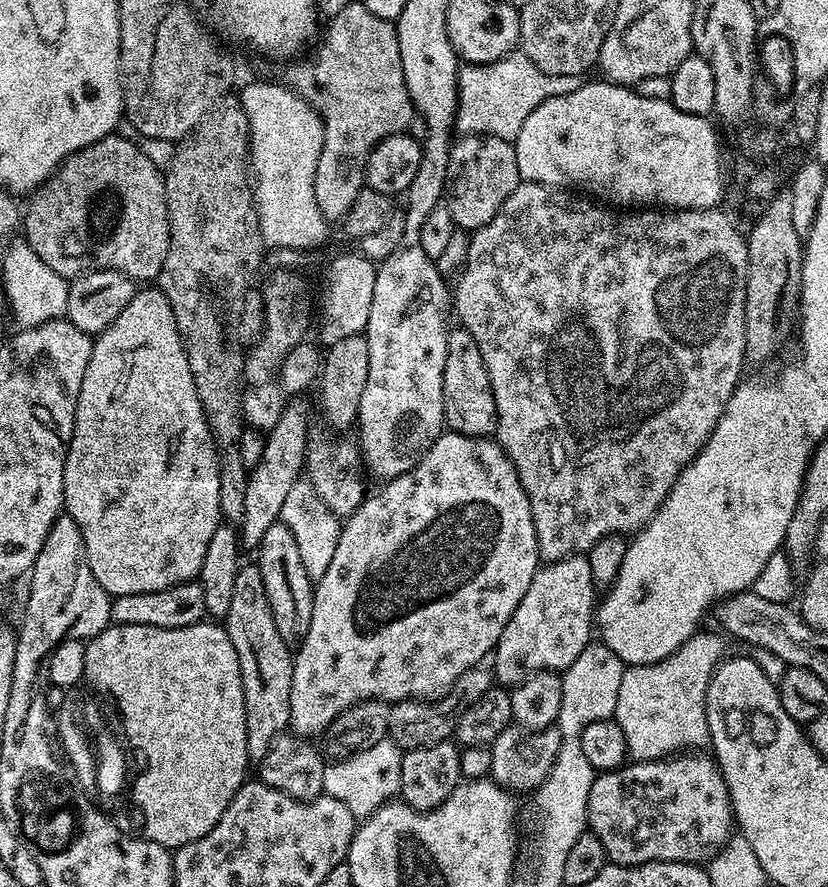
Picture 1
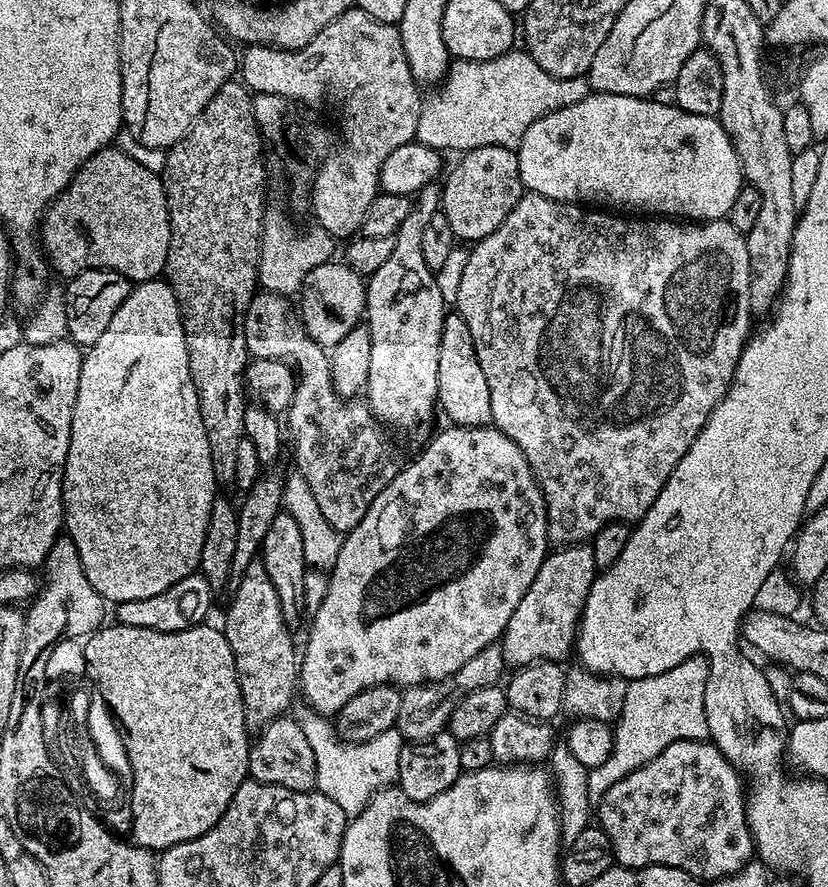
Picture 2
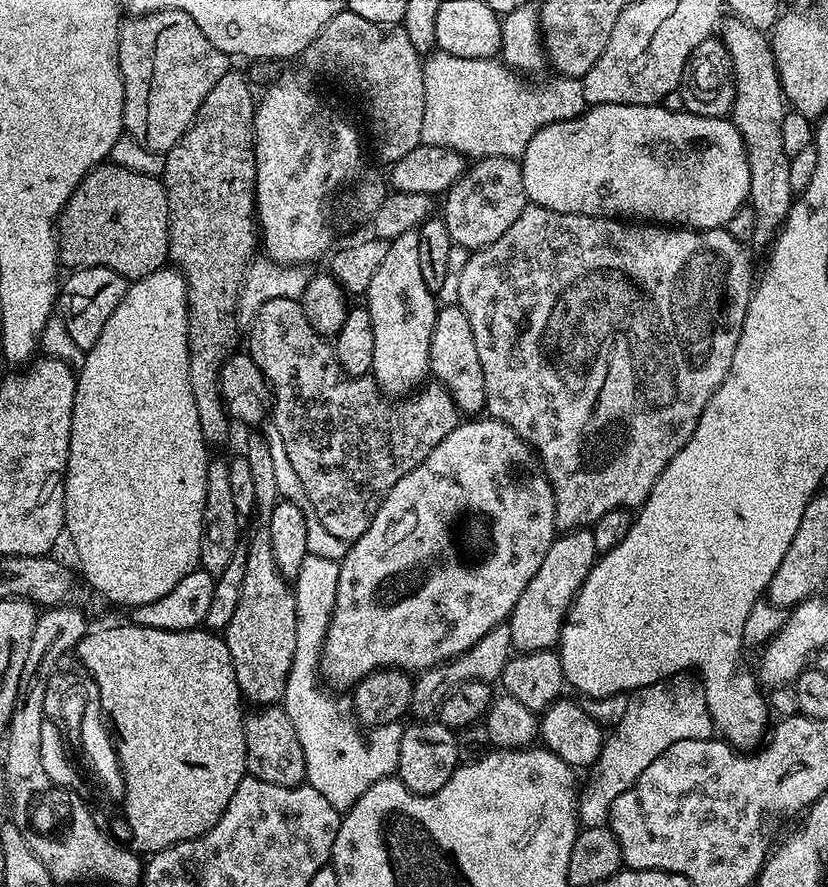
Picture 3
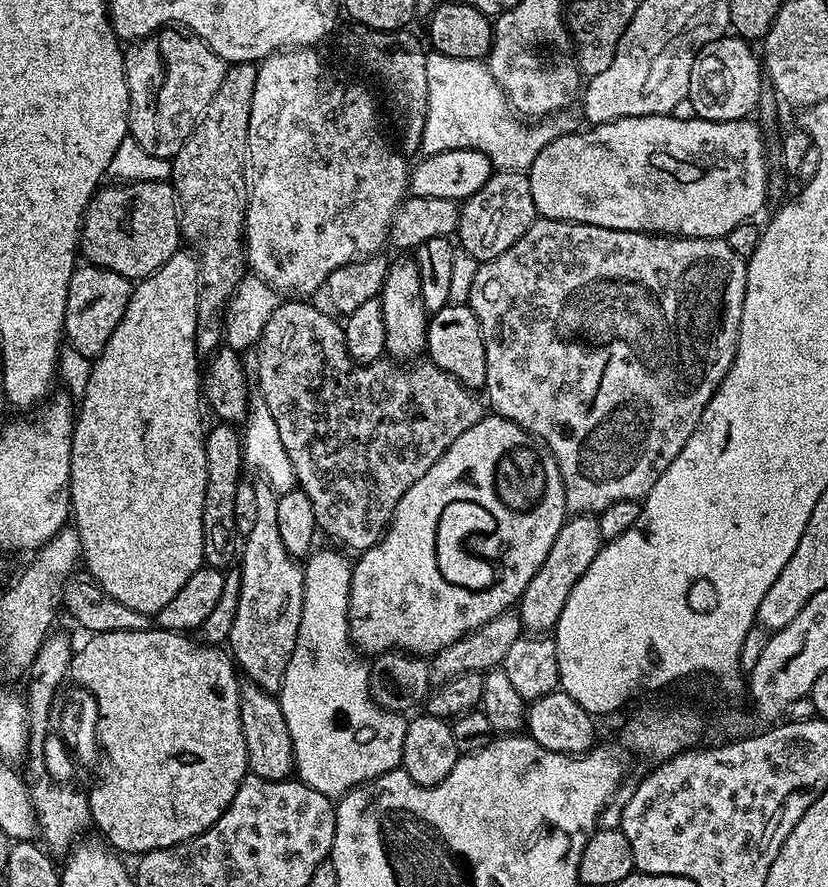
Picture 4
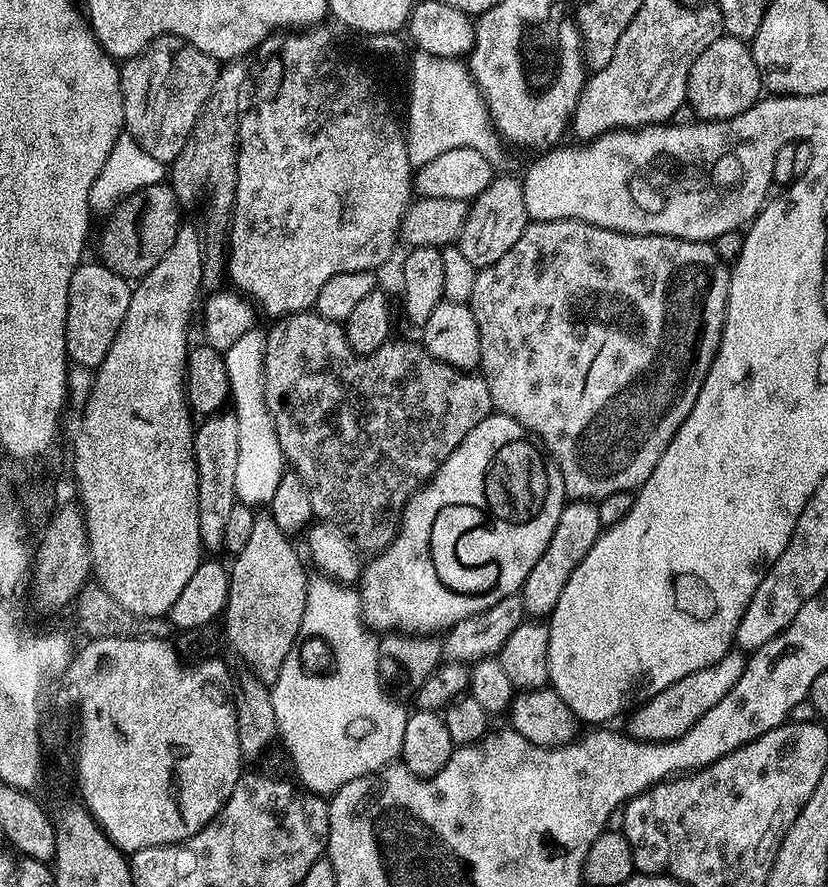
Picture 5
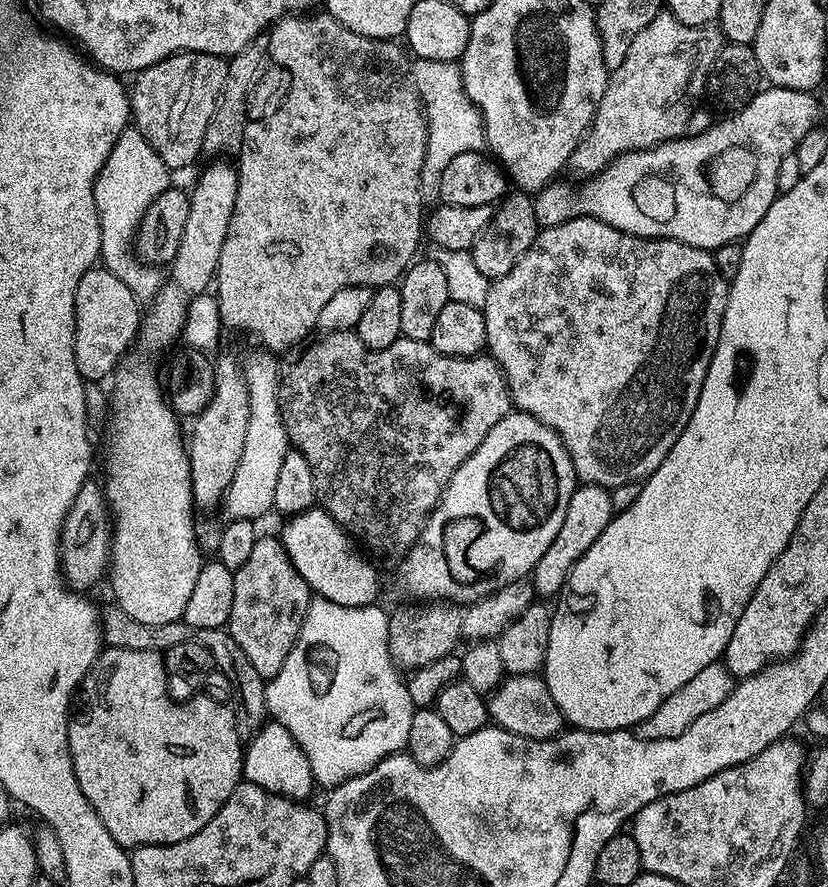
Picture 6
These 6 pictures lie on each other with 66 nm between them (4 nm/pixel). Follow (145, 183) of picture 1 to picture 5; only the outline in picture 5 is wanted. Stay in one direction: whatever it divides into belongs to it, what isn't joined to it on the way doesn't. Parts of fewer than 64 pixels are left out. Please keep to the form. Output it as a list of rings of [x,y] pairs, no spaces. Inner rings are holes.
[[[161,182],[145,188],[134,196],[121,200],[115,208],[111,209],[108,225],[100,236],[99,259],[109,268],[125,278],[142,278],[174,246],[176,235],[180,233],[182,205],[176,199],[176,192],[171,183]]]

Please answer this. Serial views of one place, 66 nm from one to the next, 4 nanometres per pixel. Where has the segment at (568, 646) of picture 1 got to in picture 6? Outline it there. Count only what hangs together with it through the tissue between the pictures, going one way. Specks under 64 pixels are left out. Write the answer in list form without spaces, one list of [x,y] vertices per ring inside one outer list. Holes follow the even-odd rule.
[[[586,483],[575,488],[570,498],[570,506],[566,506],[566,518],[562,518],[562,526],[558,529],[558,534],[554,534],[554,542],[546,546],[546,554],[542,554],[542,558],[538,558],[538,562],[532,567],[530,583],[537,597],[555,597],[563,592],[572,567],[578,562],[578,558],[582,558],[582,554],[586,554],[586,550],[590,550],[590,546],[594,546],[598,534],[606,530],[613,515],[609,489]]]

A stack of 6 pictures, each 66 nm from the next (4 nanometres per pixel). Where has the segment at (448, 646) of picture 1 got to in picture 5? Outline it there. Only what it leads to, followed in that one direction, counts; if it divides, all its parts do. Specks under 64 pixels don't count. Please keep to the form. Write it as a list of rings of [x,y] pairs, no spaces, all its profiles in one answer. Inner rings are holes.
[[[493,414],[486,417],[482,422],[478,422],[478,426],[474,426],[474,430],[470,430],[470,434],[466,434],[466,438],[445,458],[436,475],[408,501],[408,505],[404,507],[404,515],[400,517],[400,529],[396,531],[396,536],[388,543],[387,548],[375,553],[369,559],[372,561],[363,565],[358,581],[358,597],[360,614],[365,625],[376,634],[403,633],[410,637],[431,637],[433,634],[447,633],[463,620],[473,620],[475,616],[482,615],[486,610],[490,610],[490,606],[502,602],[507,596],[517,595],[523,589],[530,570],[534,570],[534,562],[542,558],[554,534],[554,526],[558,526],[558,518],[565,503],[564,479],[560,468],[551,455],[537,443],[532,433],[509,416]],[[468,583],[477,584],[478,588],[473,592],[459,592],[456,589],[464,588]]]

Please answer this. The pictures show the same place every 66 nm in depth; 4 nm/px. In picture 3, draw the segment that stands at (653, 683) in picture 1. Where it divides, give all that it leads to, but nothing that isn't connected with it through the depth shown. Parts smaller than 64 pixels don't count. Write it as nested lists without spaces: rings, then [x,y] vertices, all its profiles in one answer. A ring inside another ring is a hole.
[[[695,675],[670,676],[645,688],[637,688],[628,697],[626,714],[614,725],[616,736],[607,737],[600,758],[594,765],[596,777],[578,800],[578,820],[586,828],[607,825],[610,806],[620,791],[637,780],[665,748],[679,740],[706,740],[713,735],[712,715],[704,697],[704,685]]]

